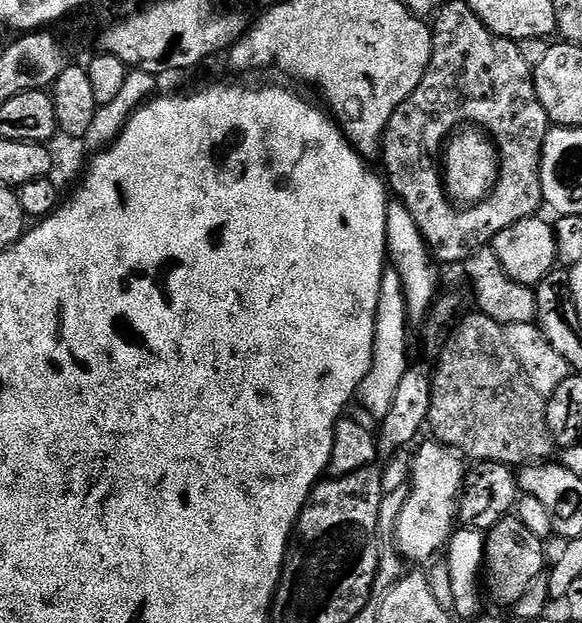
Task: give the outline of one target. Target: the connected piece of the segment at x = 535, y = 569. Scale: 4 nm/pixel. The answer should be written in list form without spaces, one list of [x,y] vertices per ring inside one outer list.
[[[510,515],[502,519],[493,529],[488,530],[485,539],[485,563],[483,566],[483,581],[487,593],[501,605],[512,607],[527,595],[527,587],[540,573],[546,572],[545,544],[542,538],[535,535],[521,522],[520,517]]]

